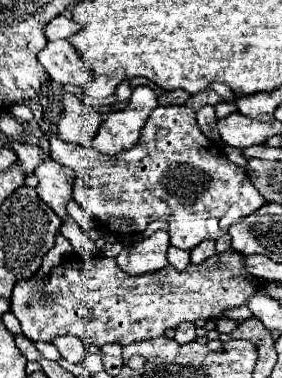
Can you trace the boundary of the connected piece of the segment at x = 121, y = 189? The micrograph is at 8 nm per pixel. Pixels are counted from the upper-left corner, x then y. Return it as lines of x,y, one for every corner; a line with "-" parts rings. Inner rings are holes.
158,105
140,141
114,157
62,141
56,133
48,135
48,141
50,155
76,173
72,199
114,235
142,233
156,219
174,221
170,225
172,245
190,251
202,239
224,237
234,223
266,203
244,169
228,161
220,147
216,151
216,145
202,135
194,109
186,105

